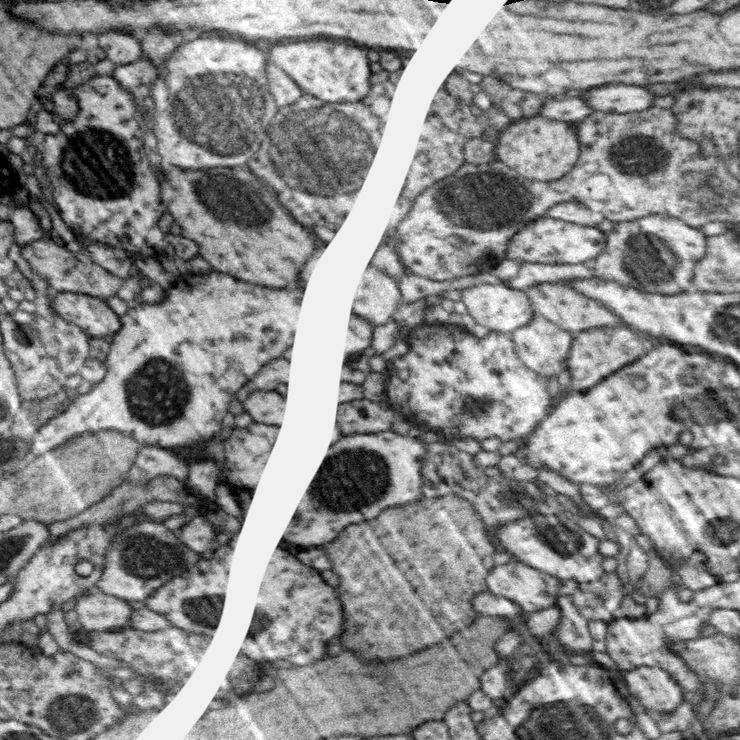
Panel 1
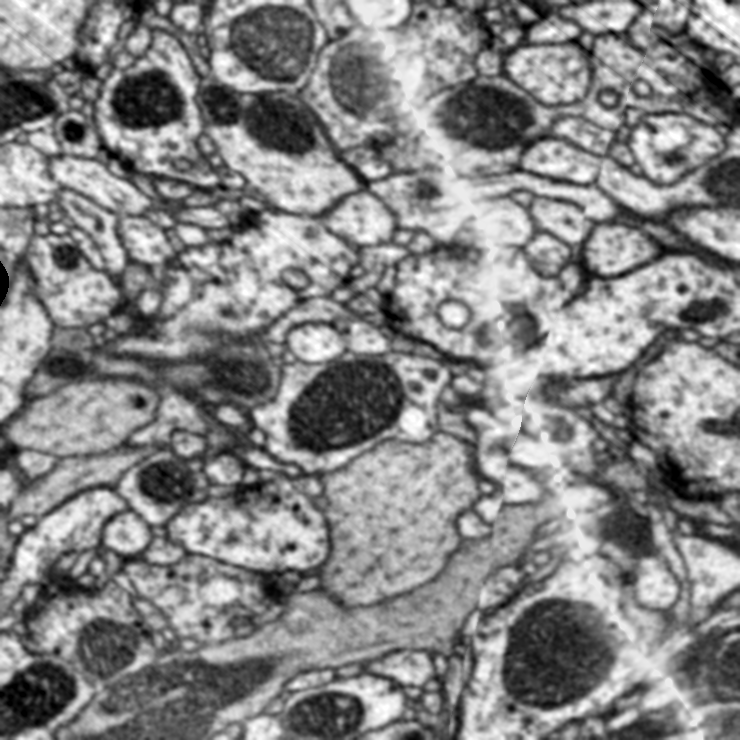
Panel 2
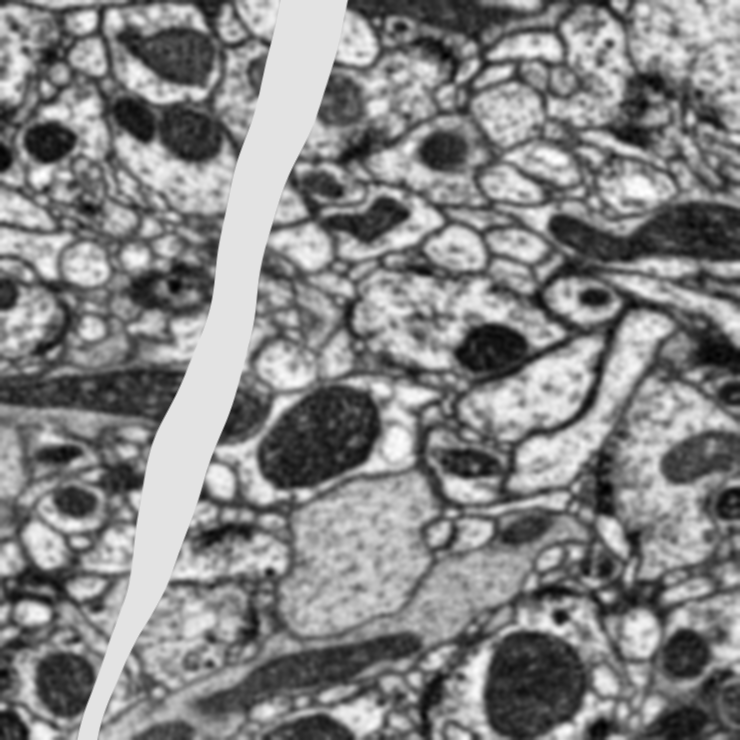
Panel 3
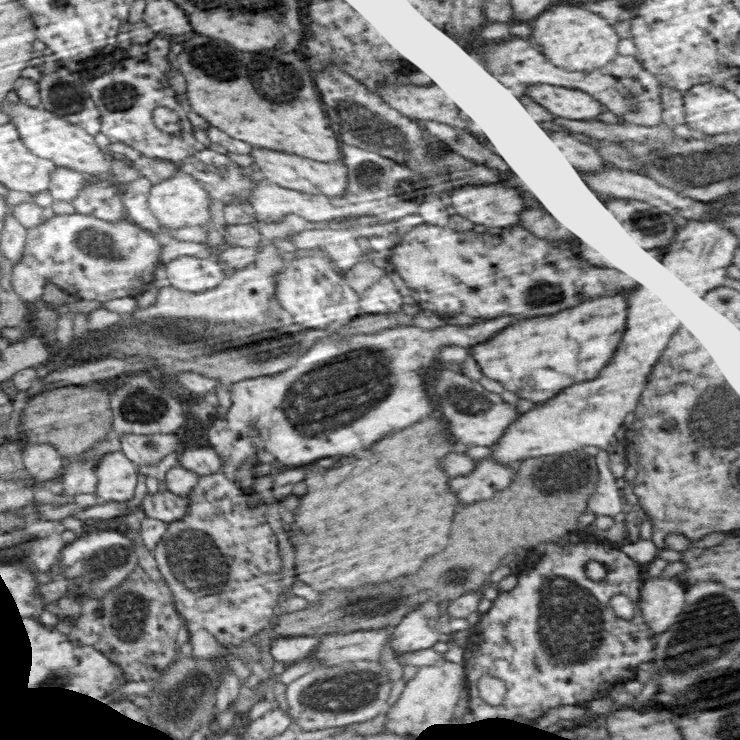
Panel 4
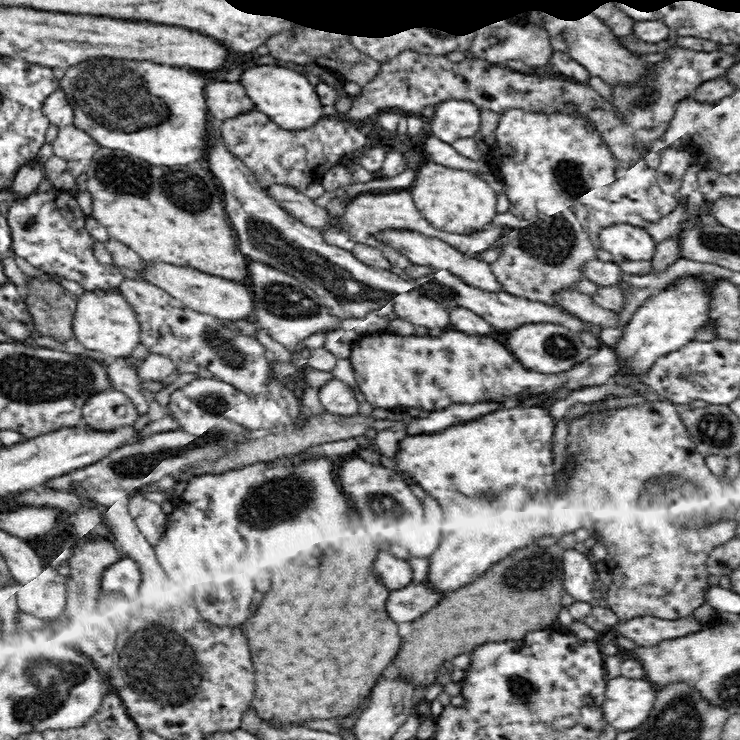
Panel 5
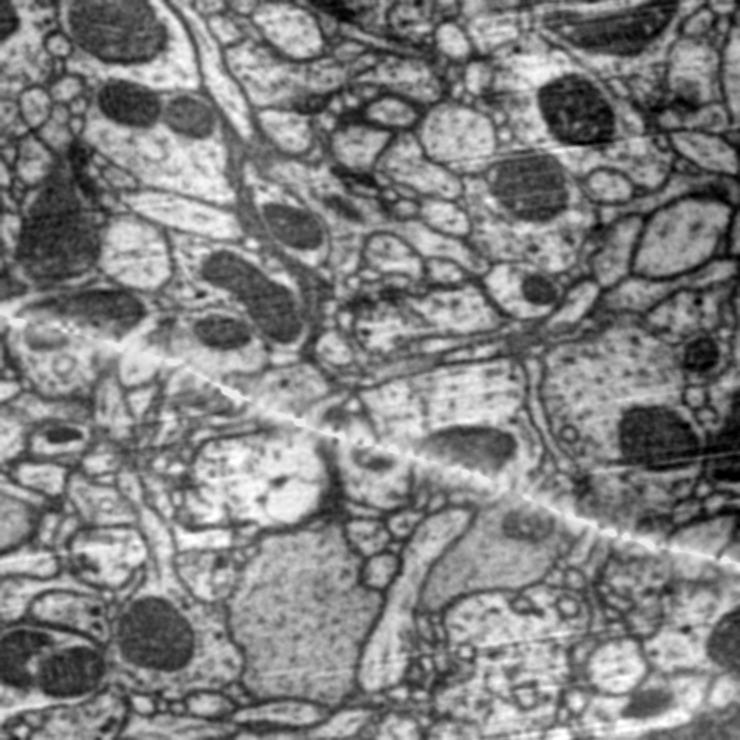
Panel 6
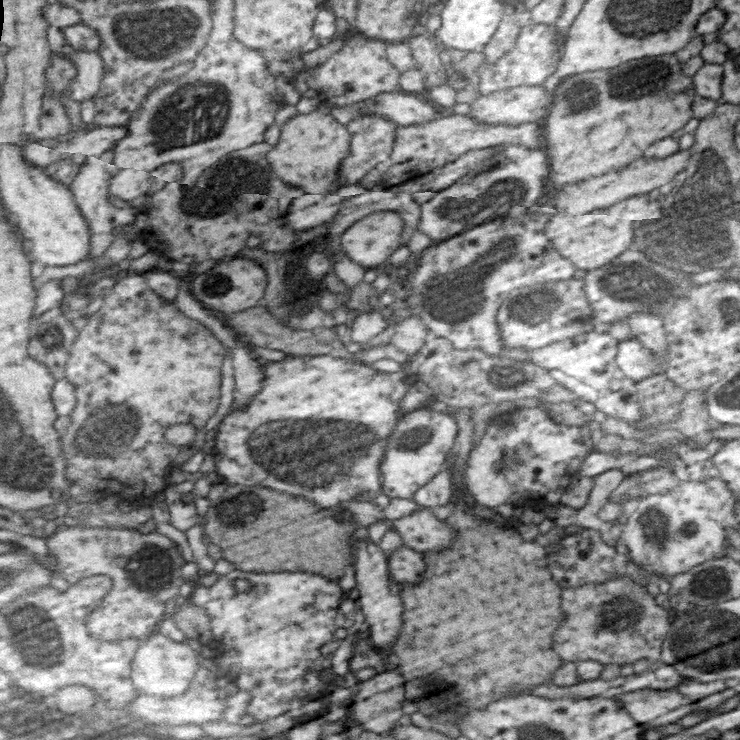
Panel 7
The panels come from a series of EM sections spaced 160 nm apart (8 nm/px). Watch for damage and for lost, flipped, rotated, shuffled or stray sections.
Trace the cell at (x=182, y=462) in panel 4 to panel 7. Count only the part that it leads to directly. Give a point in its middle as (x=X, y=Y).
(x=687, y=526)

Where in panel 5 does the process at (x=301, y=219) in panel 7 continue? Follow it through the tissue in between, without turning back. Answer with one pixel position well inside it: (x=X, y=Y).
(x=472, y=271)

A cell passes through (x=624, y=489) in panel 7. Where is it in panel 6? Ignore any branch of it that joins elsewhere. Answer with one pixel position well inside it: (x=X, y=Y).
(x=99, y=506)

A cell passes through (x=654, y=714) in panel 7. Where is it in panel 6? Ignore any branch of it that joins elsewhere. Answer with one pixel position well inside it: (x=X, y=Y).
(x=166, y=732)

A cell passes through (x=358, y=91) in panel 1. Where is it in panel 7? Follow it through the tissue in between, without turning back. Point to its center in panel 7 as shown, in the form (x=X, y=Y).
(x=468, y=22)

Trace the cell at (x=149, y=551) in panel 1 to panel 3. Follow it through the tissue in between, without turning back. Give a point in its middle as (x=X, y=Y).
(x=80, y=508)

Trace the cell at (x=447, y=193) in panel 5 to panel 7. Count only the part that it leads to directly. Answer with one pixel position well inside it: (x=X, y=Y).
(x=308, y=154)

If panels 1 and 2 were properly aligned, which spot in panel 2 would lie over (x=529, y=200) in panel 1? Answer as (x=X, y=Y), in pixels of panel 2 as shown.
(x=546, y=115)

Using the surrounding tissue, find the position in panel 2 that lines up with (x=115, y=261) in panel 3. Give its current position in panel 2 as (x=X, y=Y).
(x=185, y=238)

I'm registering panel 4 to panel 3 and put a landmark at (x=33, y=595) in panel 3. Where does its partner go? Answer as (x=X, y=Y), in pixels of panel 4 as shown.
(x=112, y=525)

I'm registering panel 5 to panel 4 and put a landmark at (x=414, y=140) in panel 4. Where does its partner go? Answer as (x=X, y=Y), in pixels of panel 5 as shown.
(x=331, y=259)

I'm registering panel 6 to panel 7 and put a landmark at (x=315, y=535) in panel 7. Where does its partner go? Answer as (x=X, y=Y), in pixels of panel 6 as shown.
(x=458, y=552)

